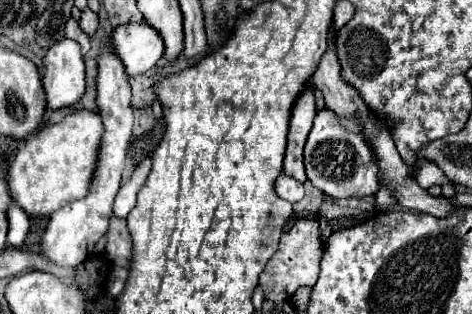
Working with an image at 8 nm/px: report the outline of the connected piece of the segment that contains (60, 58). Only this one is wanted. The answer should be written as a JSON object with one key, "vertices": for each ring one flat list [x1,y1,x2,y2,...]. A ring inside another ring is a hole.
{"vertices":[[62,39,54,47,50,47,42,59,40,79,42,79,42,89,46,91,46,113,44,113,42,125,36,131,46,127,50,113,76,105,84,95,84,59,80,53,80,45,72,39]]}

